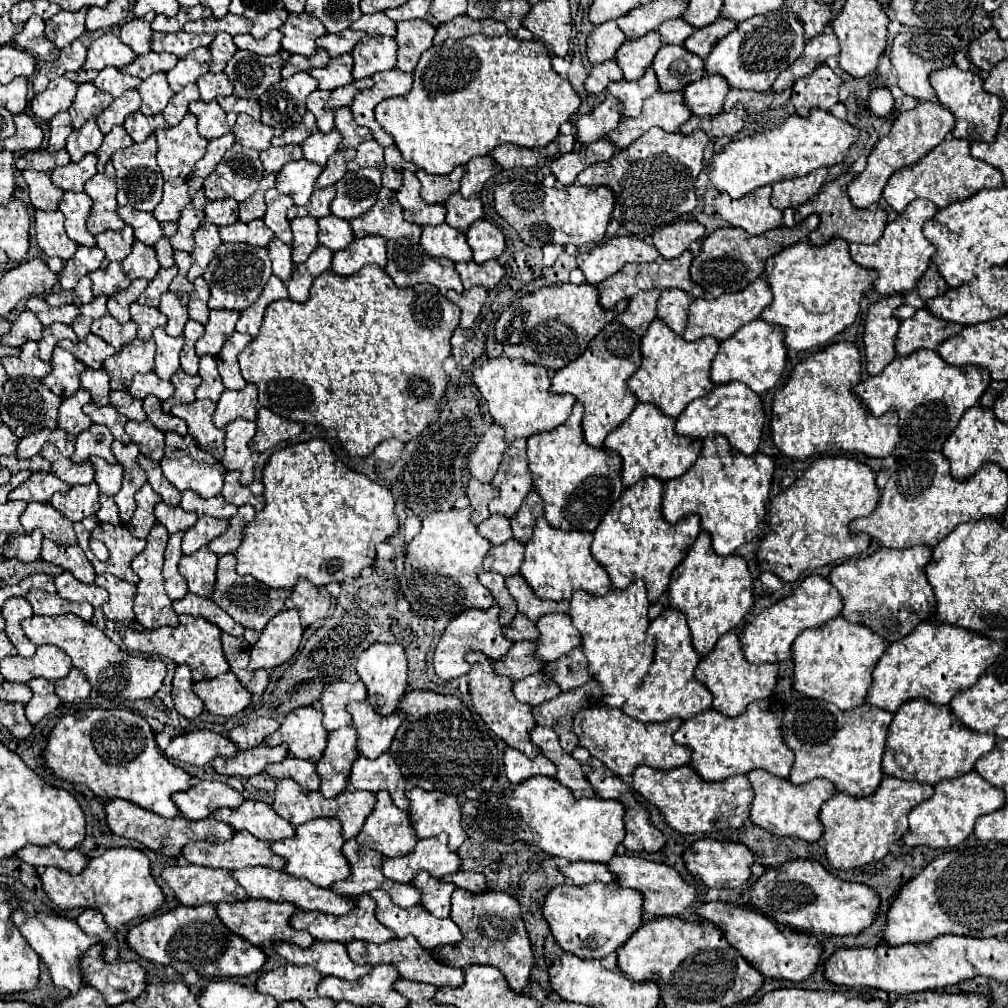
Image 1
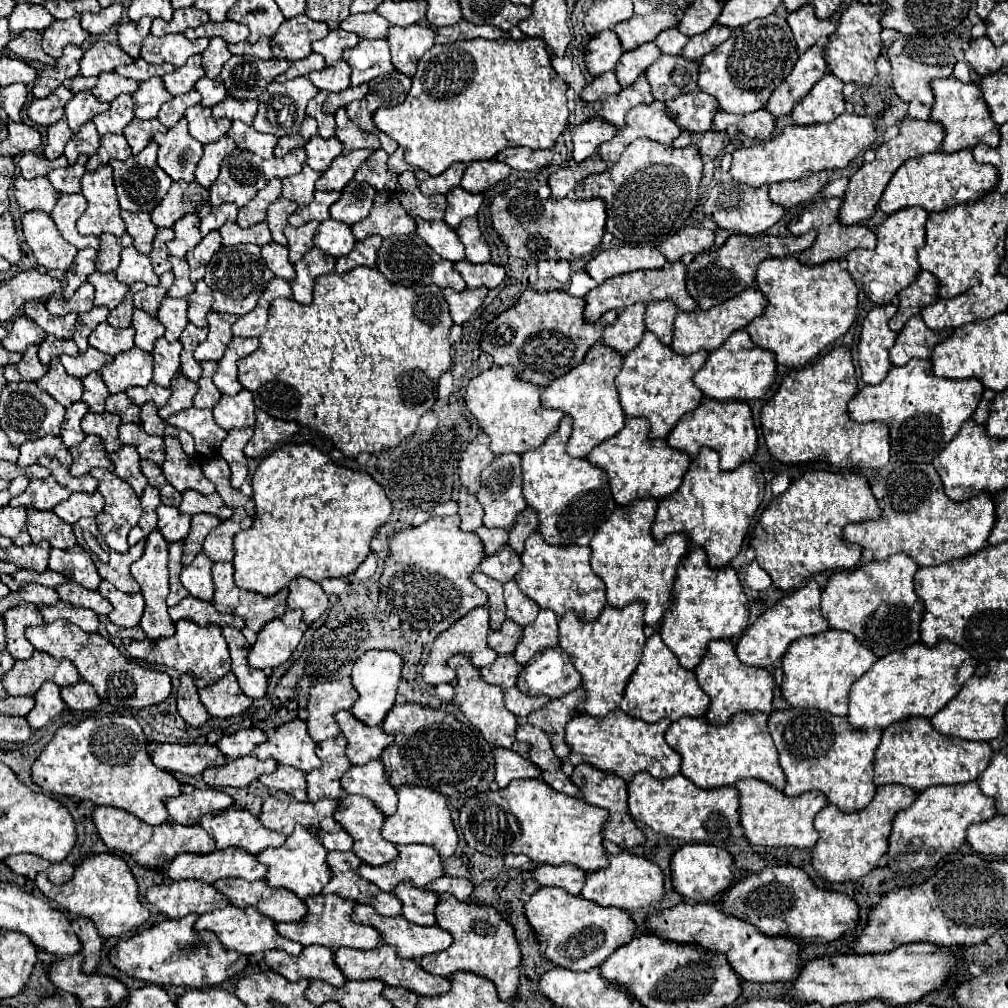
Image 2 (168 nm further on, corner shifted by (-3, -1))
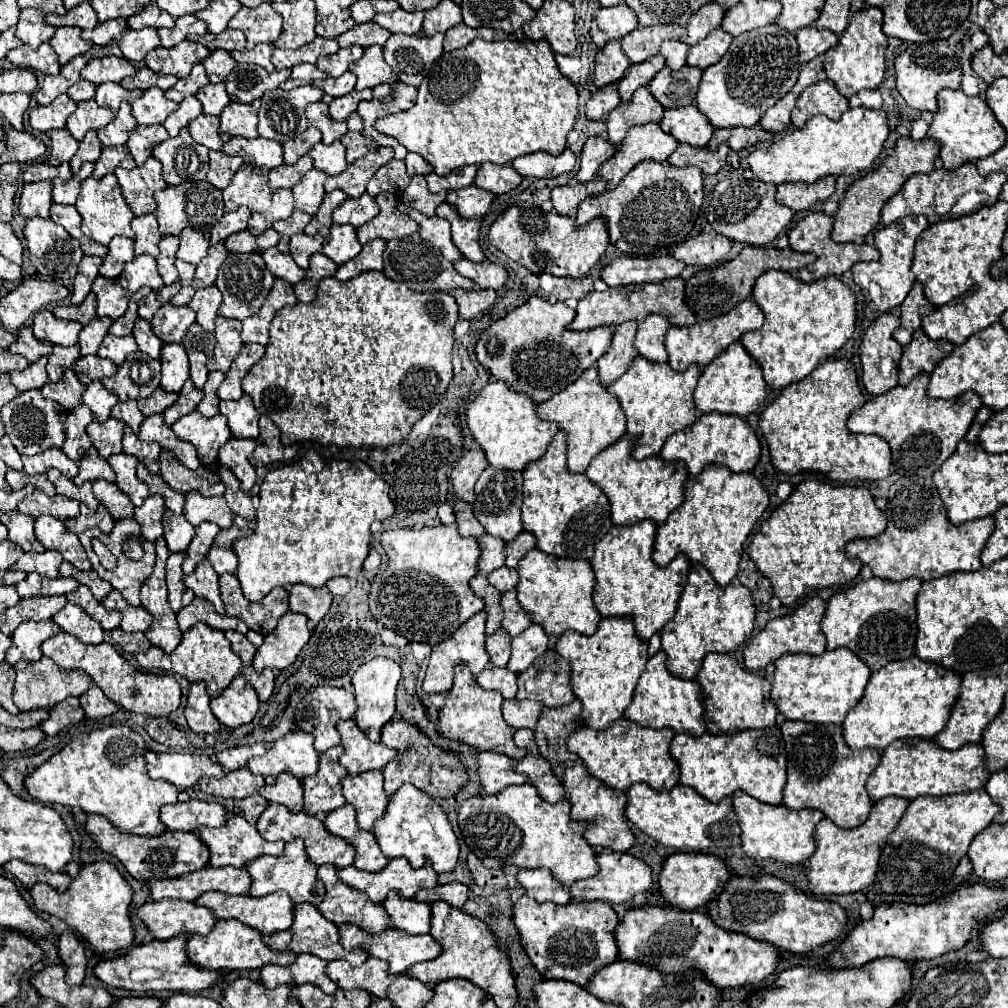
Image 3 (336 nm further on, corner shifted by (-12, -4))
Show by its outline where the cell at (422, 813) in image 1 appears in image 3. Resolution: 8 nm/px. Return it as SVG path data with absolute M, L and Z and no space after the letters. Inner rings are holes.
M404 784L394 796L390 796L386 814L374 822L372 834L386 858L404 856L412 868L420 868L430 862L438 874L452 872L456 868L460 846L456 842L448 816L432 798L428 798L428 794L414 790L414 786Z

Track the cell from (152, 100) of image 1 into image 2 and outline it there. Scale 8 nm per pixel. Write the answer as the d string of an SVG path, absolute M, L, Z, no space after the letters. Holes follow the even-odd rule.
M151 77L143 81L139 89L133 93L135 99L135 117L137 119L153 119L163 103L167 103L173 95L167 91L161 77Z

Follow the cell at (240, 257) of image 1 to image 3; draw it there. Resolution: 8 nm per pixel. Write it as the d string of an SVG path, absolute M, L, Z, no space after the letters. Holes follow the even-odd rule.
M228 254L226 262L220 266L218 280L216 280L216 286L224 296L224 300L218 308L218 314L224 318L236 318L236 320L244 320L248 316L258 314L274 280L276 280L274 274L270 274L270 270L266 270L264 258L260 254Z

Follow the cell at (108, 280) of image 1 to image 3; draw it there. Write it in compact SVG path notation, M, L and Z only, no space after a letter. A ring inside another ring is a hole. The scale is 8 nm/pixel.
M98 276L94 280L92 292L98 298L98 310L96 310L98 318L106 316L110 320L118 320L126 312L130 292L122 290L122 286L118 286L118 280L108 280L108 278Z

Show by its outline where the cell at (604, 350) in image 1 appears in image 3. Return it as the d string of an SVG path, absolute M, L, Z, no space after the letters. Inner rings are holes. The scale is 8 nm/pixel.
M596 368L586 370L574 384L554 394L548 402L538 404L536 414L540 420L556 422L558 428L566 432L566 458L570 474L582 474L596 454L612 446L626 432L626 418L618 410L618 400L600 386Z

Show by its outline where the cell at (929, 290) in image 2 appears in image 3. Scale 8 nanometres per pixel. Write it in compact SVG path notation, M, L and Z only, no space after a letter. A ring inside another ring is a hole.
M916 282L910 290L910 294L906 296L906 300L902 302L900 306L900 328L894 332L894 340L900 344L900 346L906 346L910 340L912 340L912 334L920 328L922 320L932 314L936 308L926 300L924 296L924 290L922 290L922 284Z

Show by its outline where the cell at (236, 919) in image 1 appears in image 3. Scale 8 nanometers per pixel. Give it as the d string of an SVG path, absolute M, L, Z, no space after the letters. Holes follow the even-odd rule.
M234 918L230 922L216 922L216 926L212 928L210 934L200 936L188 936L188 944L186 944L186 954L190 958L192 964L208 968L208 970L260 970L266 964L278 964L278 966L290 966L296 958L296 954L278 954L274 950L270 950L264 940L262 934L258 934L256 930L250 930L248 926L242 926L242 922L234 922Z

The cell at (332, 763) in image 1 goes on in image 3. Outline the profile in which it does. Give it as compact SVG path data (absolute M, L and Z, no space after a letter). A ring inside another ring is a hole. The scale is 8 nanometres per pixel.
M334 746L324 754L320 754L318 772L302 780L306 814L332 812L346 804L346 800L342 798L340 782L346 778L348 772L338 762L340 754L342 754L342 746Z

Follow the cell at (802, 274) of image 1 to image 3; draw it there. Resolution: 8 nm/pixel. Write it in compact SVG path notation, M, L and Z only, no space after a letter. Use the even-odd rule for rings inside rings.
M772 270L756 280L752 298L764 312L764 326L742 334L740 342L762 368L766 384L774 390L786 388L808 376L850 340L856 326L856 298L836 276L804 284L790 274Z

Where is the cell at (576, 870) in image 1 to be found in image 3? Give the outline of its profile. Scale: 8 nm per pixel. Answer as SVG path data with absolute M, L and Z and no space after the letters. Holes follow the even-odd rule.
M520 870L516 880L526 890L526 896L534 898L536 902L554 902L554 904L570 902L568 888L564 888L560 882L554 882L548 870Z

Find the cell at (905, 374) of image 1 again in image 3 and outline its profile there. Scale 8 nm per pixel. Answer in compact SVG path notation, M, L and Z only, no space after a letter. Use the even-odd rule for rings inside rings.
M920 374L908 386L896 386L896 388L888 390L886 394L868 398L866 404L862 408L854 410L848 418L848 430L850 432L854 432L854 434L856 432L876 434L876 436L880 436L888 442L888 446L892 450L892 468L902 478L912 478L912 476L930 478L954 454L956 444L966 436L976 412L982 406L982 400L978 398L978 394L962 394L962 398L958 398L958 402L938 402L936 398L926 396L926 386L928 386L928 376Z

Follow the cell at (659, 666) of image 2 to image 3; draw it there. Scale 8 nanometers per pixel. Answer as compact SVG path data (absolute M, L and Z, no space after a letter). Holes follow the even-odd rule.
M660 650L646 662L646 668L634 690L634 700L626 708L624 716L636 722L638 726L670 728L676 734L702 736L706 732L706 724L704 724L704 710L700 700L702 700L702 694L698 694L698 682L672 676L666 670L666 654Z

